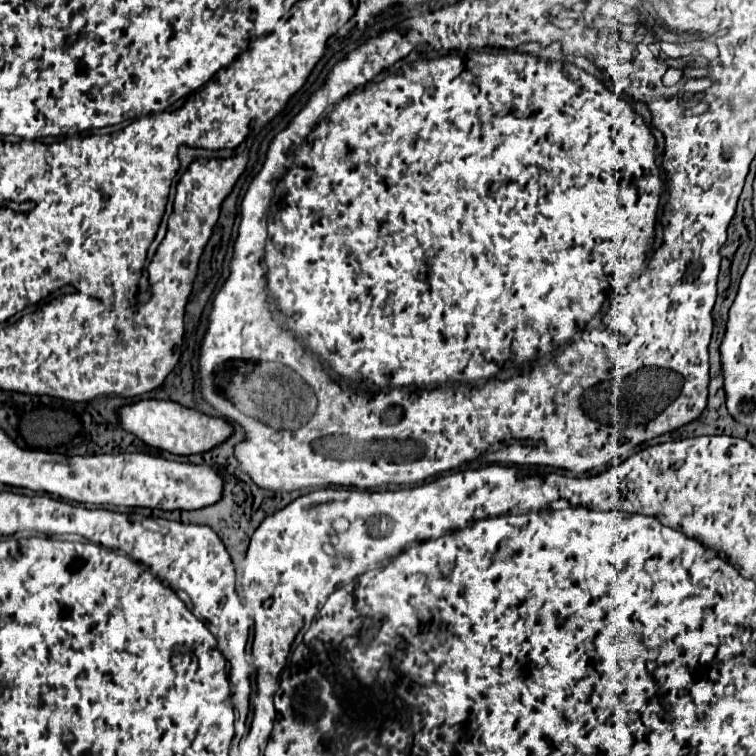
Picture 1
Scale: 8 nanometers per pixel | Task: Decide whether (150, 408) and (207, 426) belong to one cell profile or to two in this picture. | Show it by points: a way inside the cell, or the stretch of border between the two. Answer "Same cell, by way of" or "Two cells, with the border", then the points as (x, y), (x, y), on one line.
Same cell, by way of (178, 419)

